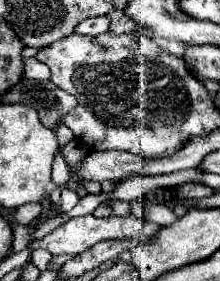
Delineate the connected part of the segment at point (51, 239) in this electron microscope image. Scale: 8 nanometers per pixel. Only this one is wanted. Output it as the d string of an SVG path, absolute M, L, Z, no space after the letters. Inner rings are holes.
M93 214L89 216L79 216L79 218L71 218L65 224L61 224L59 228L55 228L53 232L49 232L43 240L33 240L27 244L27 248L37 250L37 248L45 248L51 254L81 254L87 248L91 248L93 244L101 242L101 240L115 240L115 238L131 238L135 244L147 244L151 242L151 238L157 234L159 224L153 224L145 218L135 218L135 216L127 216L127 218L119 218L119 216L109 216L109 218L97 218Z

